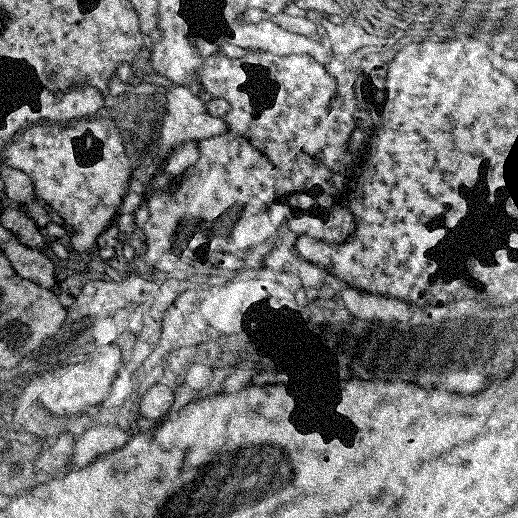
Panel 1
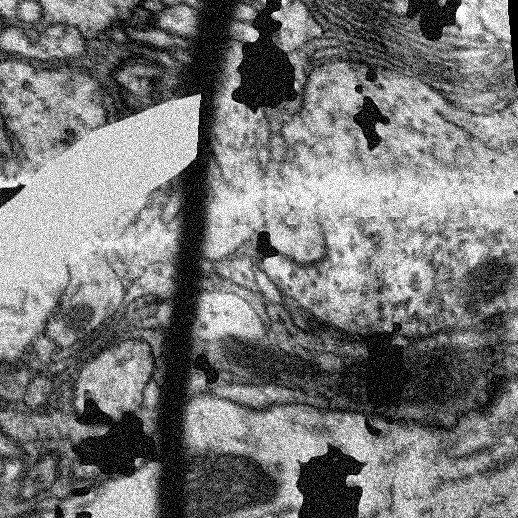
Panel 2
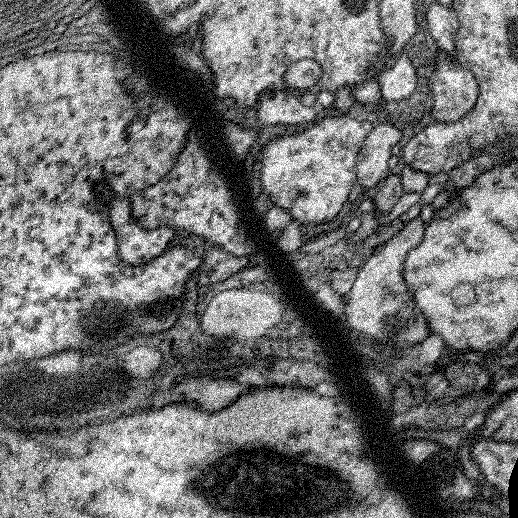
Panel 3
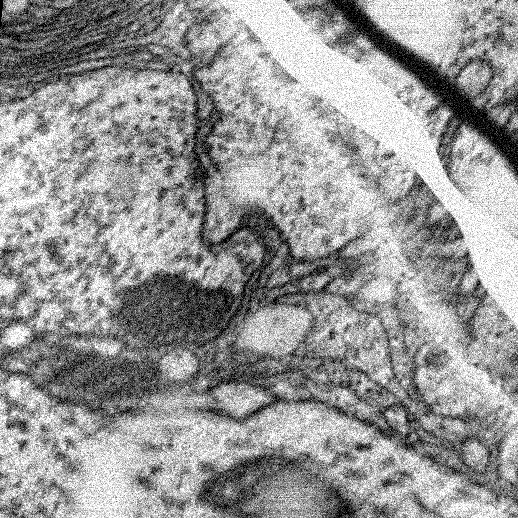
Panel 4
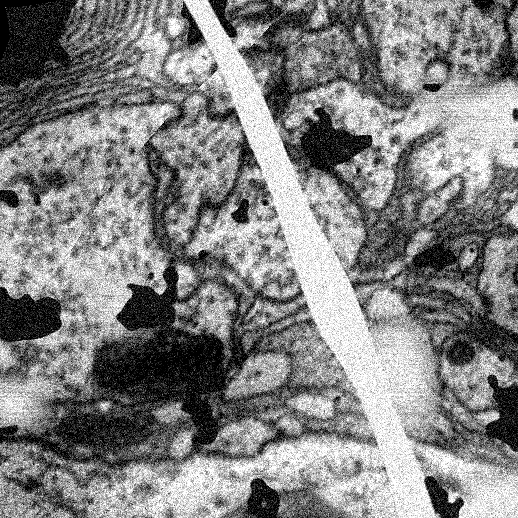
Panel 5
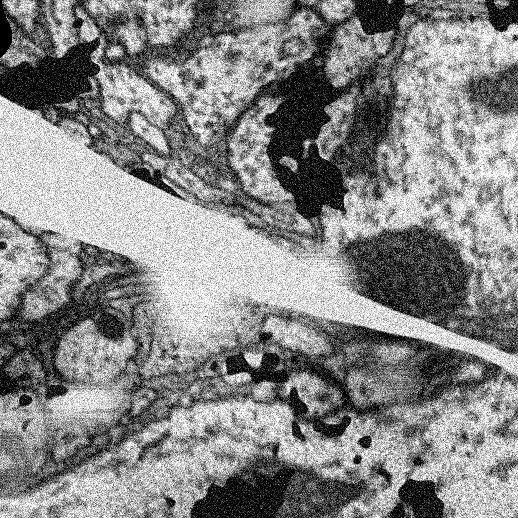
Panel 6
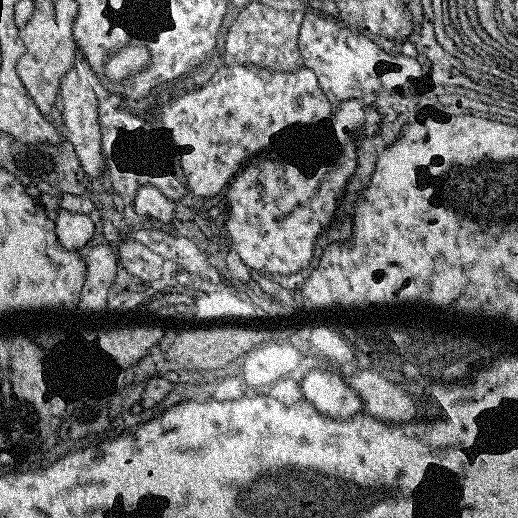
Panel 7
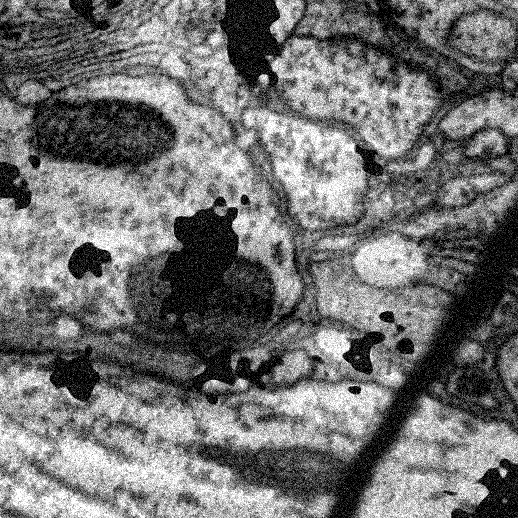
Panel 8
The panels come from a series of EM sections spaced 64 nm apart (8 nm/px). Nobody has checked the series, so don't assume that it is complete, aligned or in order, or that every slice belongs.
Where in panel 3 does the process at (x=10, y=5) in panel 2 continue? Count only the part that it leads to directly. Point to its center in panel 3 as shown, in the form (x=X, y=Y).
(x=287, y=0)

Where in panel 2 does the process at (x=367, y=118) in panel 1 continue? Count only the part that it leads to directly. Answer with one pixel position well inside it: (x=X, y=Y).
(x=278, y=147)

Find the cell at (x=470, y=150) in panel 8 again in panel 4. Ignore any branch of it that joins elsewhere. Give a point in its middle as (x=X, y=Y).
(x=440, y=215)

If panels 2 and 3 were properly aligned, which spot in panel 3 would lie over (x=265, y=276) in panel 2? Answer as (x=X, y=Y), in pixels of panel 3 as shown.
(x=188, y=274)

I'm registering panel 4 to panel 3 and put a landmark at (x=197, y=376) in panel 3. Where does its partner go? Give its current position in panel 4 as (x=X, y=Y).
(x=233, y=384)

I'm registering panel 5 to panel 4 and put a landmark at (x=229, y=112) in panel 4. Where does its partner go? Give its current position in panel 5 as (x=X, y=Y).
(x=179, y=176)

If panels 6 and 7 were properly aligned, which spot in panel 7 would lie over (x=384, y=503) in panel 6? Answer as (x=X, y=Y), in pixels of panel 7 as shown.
(x=395, y=517)

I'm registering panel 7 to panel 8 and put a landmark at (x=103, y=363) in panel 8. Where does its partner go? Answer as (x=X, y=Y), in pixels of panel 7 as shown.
(x=488, y=361)

